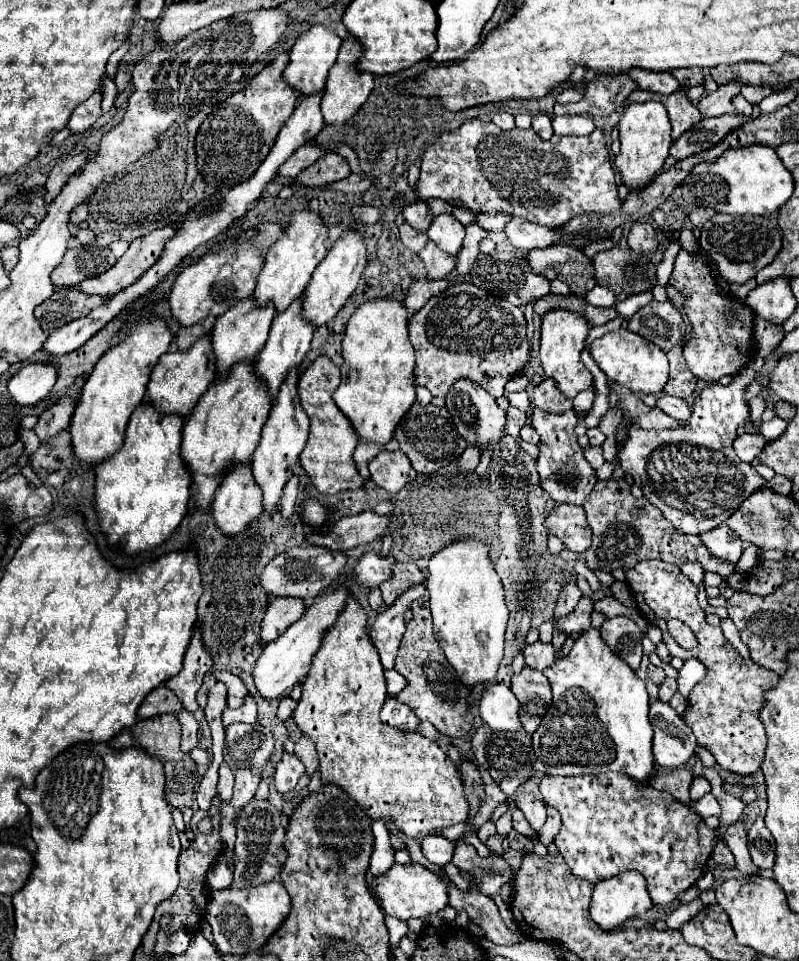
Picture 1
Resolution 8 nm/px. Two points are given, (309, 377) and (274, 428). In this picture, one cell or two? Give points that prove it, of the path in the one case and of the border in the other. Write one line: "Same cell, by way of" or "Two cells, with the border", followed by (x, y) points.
Two cells, with the border (298, 468), (299, 457), (302, 450), (306, 447), (311, 428), (310, 419), (304, 408), (302, 408), (297, 389), (299, 373), (304, 365)

